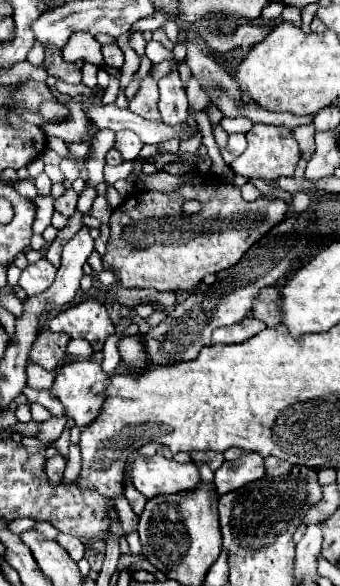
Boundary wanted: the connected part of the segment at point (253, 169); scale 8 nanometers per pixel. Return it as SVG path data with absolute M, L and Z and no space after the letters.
M254 125L252 131L246 133L248 139L248 149L230 163L230 167L248 177L248 179L278 179L278 177L292 177L296 163L300 161L300 147L298 141L294 139L290 129L276 127L276 125Z

